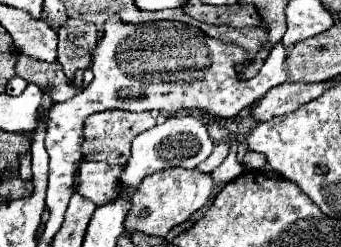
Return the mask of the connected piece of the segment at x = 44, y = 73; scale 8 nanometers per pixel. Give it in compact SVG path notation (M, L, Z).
M24 54L18 56L16 76L24 78L28 84L36 84L42 90L50 92L50 98L54 104L64 102L84 90L74 86L74 80L64 74L64 70L60 68L60 62L44 62Z

